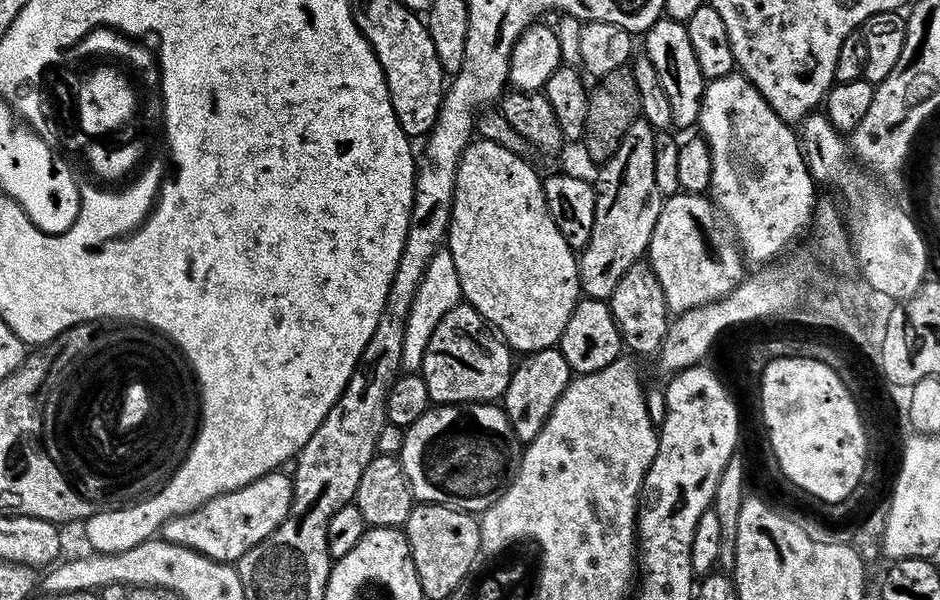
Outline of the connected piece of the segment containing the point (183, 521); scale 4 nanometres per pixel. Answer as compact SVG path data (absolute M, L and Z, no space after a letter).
M277 470L269 476L258 478L242 490L214 498L187 516L174 517L164 524L163 539L217 560L218 563L235 565L247 552L254 550L254 546L273 536L292 515L292 506L297 501L296 486L293 477L284 474Z

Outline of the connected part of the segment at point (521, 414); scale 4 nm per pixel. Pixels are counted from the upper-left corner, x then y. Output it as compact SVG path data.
M559 347L531 353L525 360L528 361L515 369L509 389L502 399L502 407L507 412L521 445L527 446L536 441L538 434L542 434L562 394L572 385L574 373Z

